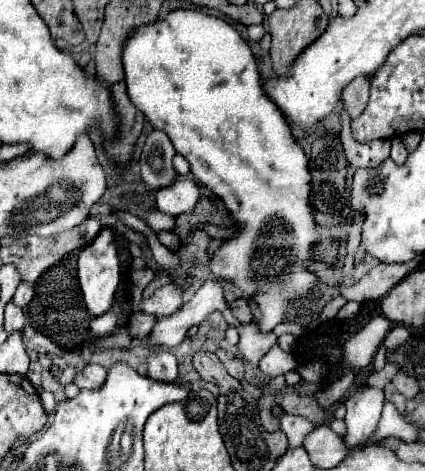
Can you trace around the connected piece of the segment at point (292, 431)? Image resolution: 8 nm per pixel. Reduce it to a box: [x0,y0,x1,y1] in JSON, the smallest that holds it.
[275,410,315,448]

